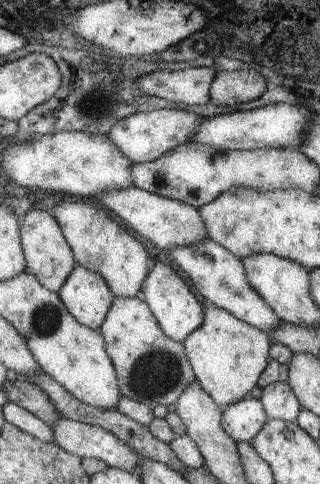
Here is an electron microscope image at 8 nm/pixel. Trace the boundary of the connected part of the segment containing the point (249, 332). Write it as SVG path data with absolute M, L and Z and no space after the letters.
M205 303L202 307L201 326L185 336L182 346L195 381L221 407L249 395L270 360L268 351L272 343L261 330L237 320L226 310L211 303Z

